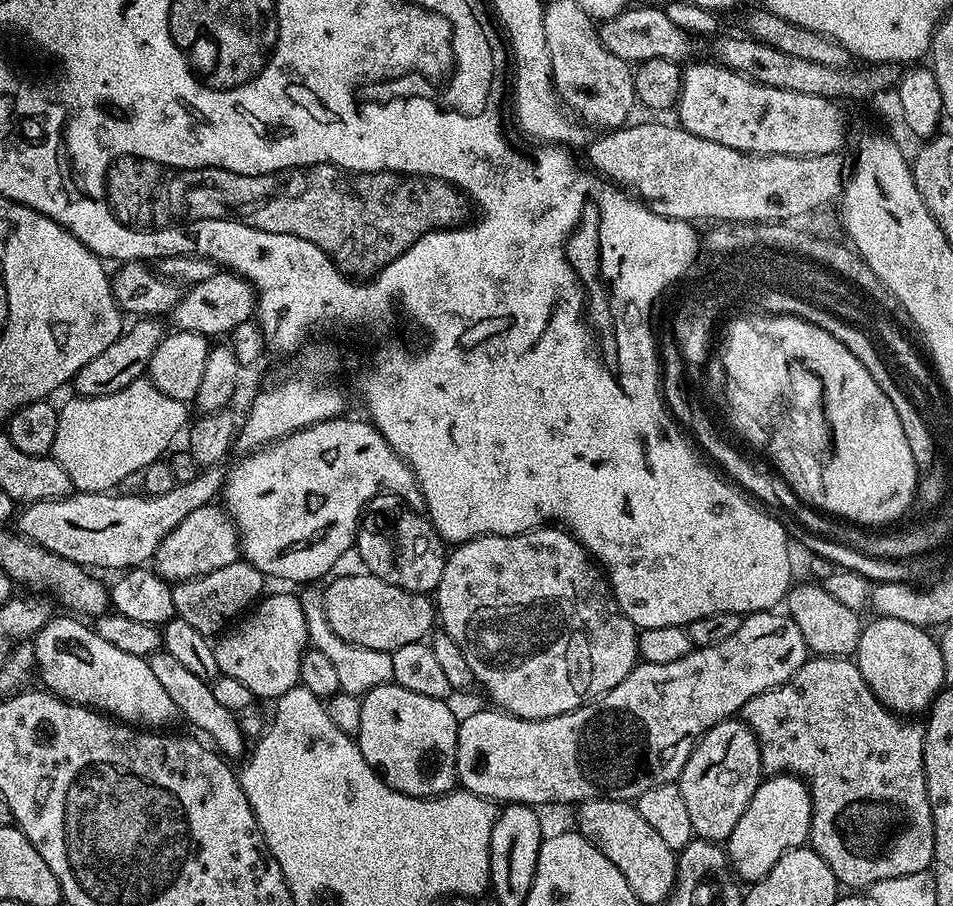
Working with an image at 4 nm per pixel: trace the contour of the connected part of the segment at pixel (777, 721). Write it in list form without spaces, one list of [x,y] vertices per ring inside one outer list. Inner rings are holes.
[[[816,656],[808,659],[793,676],[784,684],[780,684],[776,688],[766,690],[762,694],[754,694],[754,698],[750,698],[750,702],[746,702],[746,706],[742,710],[742,719],[747,724],[749,730],[756,735],[758,742],[758,750],[760,751],[760,766],[765,773],[768,774],[791,774],[800,777],[805,784],[808,785],[812,794],[812,828],[808,831],[808,840],[810,847],[816,851],[821,858],[826,862],[826,866],[830,866],[830,870],[836,875],[837,881],[841,885],[849,884],[849,889],[852,890],[868,890],[873,884],[882,882],[886,878],[902,878],[906,874],[918,874],[919,872],[926,872],[931,869],[932,859],[934,858],[934,818],[930,814],[930,798],[926,798],[926,774],[924,773],[924,730],[918,723],[911,724],[911,719],[901,719],[897,713],[892,712],[883,702],[879,700],[876,695],[870,690],[870,686],[866,682],[866,678],[862,678],[860,668],[856,665],[855,659],[845,658],[843,656]]]

